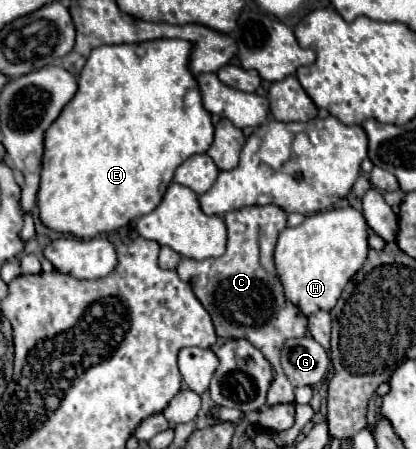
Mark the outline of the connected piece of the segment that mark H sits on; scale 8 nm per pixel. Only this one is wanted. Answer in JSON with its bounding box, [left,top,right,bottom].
[274,207,368,315]

